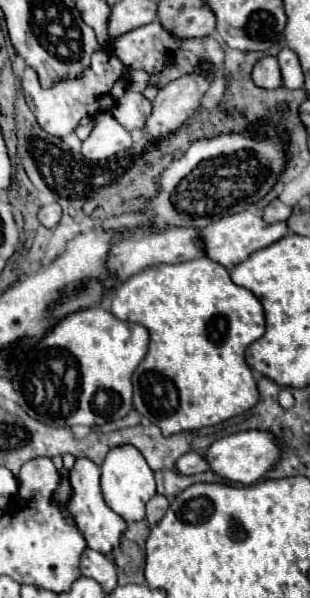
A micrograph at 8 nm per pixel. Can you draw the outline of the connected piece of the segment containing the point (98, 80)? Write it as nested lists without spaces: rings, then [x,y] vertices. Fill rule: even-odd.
[[[99,52],[99,54],[93,54],[91,66],[89,66],[87,74],[83,74],[83,78],[57,82],[53,88],[41,88],[35,72],[31,68],[25,68],[21,86],[23,86],[23,94],[27,98],[27,104],[29,104],[31,112],[35,114],[39,126],[43,130],[47,130],[49,134],[61,138],[61,136],[71,134],[75,130],[75,126],[81,122],[81,118],[95,116],[101,110],[109,110],[121,98],[121,94],[125,92],[123,74],[125,74],[125,68],[119,62],[119,58],[115,58],[115,54]]]

